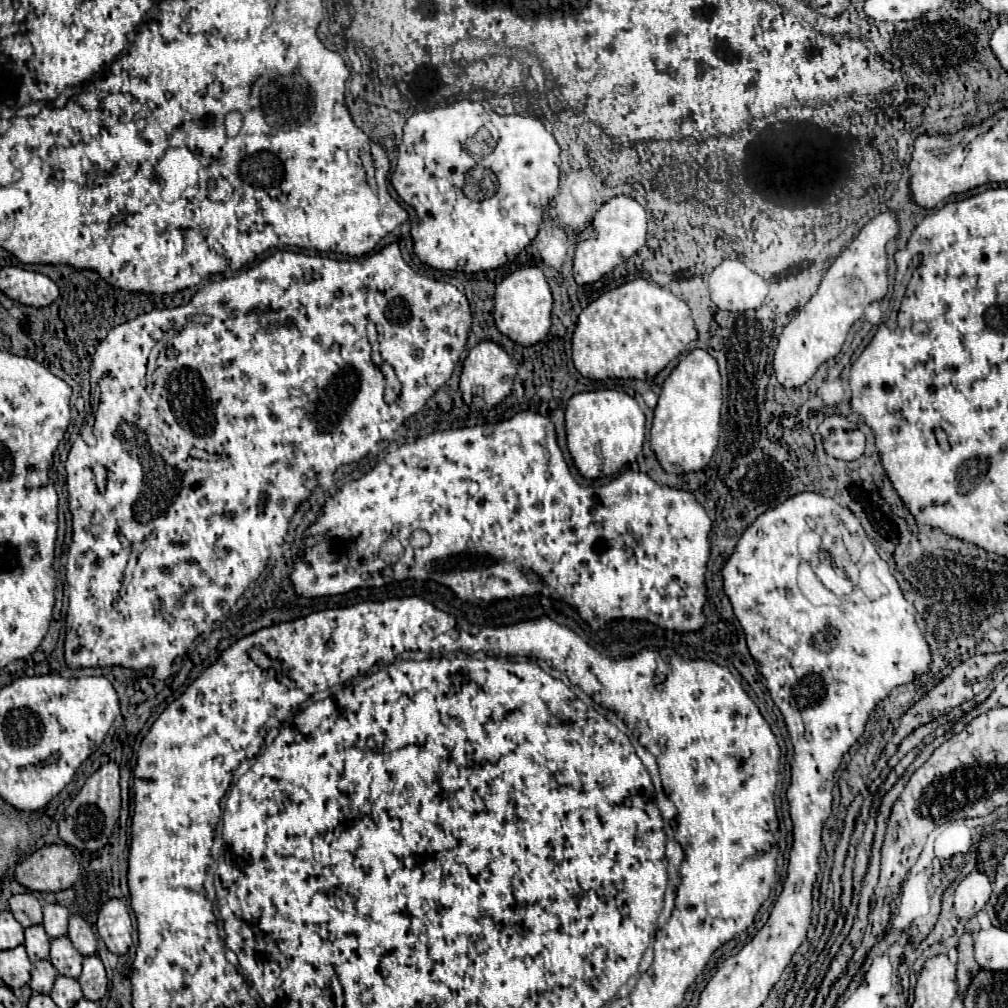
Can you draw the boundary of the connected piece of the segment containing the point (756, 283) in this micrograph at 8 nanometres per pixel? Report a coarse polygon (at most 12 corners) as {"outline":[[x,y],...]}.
{"outline":[[726,258],[708,276],[712,302],[756,310],[768,282]]}

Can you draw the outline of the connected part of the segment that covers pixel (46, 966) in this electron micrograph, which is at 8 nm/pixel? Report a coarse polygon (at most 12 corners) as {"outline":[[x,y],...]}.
{"outline":[[38,960],[32,968],[32,992],[50,994],[58,976],[50,960]]}

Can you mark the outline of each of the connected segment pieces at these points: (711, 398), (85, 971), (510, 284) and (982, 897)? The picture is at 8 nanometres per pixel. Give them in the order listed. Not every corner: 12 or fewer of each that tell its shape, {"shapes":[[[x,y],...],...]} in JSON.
{"shapes":[[[702,348],[666,378],[650,444],[672,474],[704,468],[722,380]],[[96,954],[84,958],[80,974],[82,994],[100,1000],[108,978]],[[538,266],[506,276],[494,320],[532,346],[550,330],[552,294]],[[968,874],[954,892],[960,918],[976,916],[992,894],[986,874]]]}

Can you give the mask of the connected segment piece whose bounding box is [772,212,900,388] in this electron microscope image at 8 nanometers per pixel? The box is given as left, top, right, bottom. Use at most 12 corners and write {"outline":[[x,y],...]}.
{"outline":[[896,212],[874,216],[784,326],[774,374],[804,386],[888,292]]}

